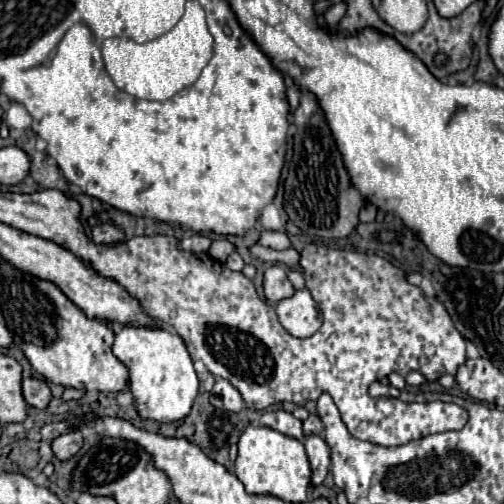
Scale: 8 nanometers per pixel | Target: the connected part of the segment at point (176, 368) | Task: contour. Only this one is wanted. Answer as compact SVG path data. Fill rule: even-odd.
M123 327L123 331L115 335L113 353L129 369L129 391L133 393L139 417L173 423L189 415L197 397L199 381L189 351L179 335L167 327Z

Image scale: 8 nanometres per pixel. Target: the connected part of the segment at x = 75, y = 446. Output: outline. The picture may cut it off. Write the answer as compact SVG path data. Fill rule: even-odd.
M73 429L71 433L65 433L65 435L59 435L57 439L53 439L51 447L59 461L69 461L83 447L83 435L79 429Z

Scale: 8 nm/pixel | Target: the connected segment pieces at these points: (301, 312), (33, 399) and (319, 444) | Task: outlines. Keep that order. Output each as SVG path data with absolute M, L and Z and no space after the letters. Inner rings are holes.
M307 289L295 291L293 297L277 303L277 317L293 337L311 337L323 323L319 305Z
M27 377L27 379L23 379L23 397L29 405L33 405L37 409L45 409L51 401L51 389L45 381Z
M309 435L305 439L305 449L307 449L307 457L309 457L309 463L311 463L311 483L315 487L319 487L327 473L329 473L329 465L331 465L331 451L329 451L329 445L317 437L317 435Z

